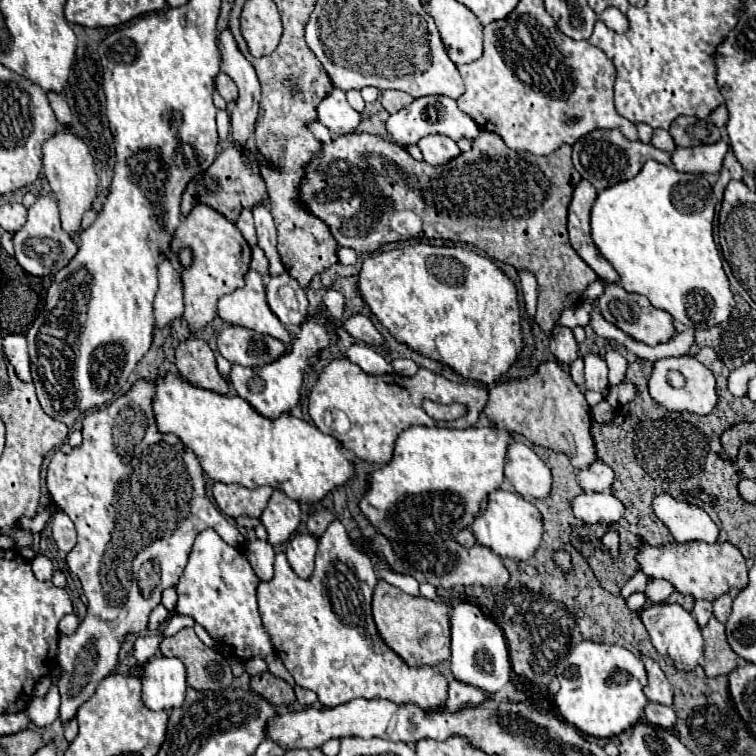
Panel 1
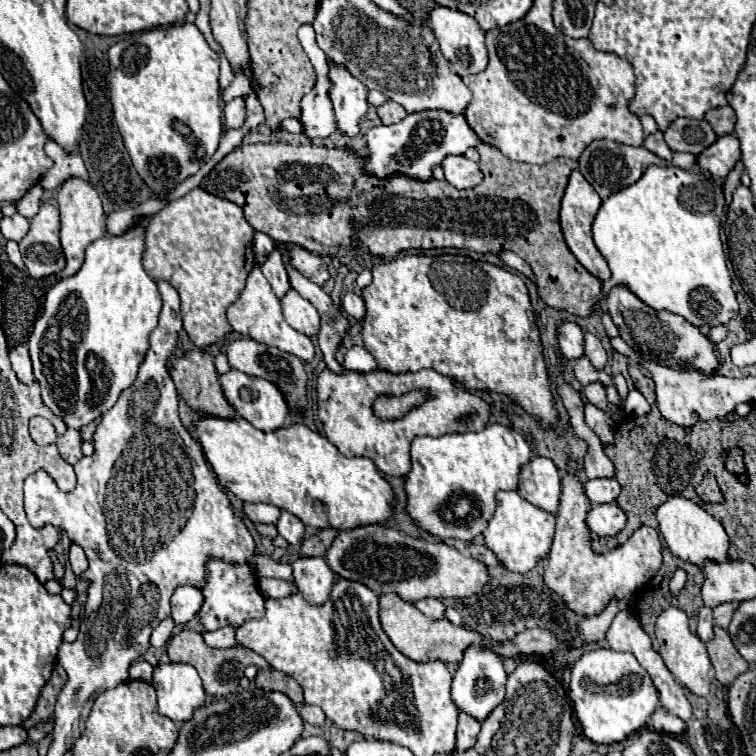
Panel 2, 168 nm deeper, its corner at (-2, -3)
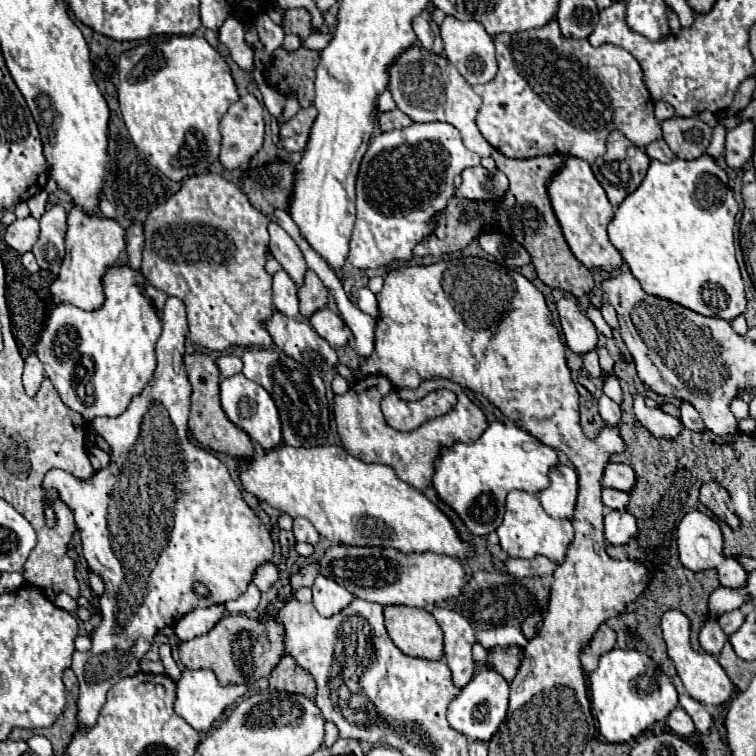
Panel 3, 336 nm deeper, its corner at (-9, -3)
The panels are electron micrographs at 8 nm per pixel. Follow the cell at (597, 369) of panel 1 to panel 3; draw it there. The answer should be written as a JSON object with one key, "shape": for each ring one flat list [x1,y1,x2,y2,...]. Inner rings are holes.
{"shape":[[601,395,599,397,599,413,601,413,601,417,603,417,603,421,607,423,607,425,617,425,619,423,619,417,621,417,621,409,619,409,619,405,613,401,613,399,609,399,607,395]]}

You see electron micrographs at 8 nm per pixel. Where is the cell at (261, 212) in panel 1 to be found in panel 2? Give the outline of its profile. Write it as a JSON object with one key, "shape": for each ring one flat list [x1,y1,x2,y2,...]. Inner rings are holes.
{"shape":[[274,249,270,255,268,255,268,261,264,265,260,265,262,273,266,275,266,279,270,281,274,293,282,299,288,289,290,289,290,281,288,281,288,275,286,275,286,269,284,269,284,263,282,263,282,255,278,249]]}

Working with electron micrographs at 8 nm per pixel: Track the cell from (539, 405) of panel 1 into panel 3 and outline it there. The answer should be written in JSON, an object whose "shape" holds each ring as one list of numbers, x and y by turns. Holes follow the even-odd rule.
{"shape":[[607,463,605,471,603,471,603,479,601,485,603,487,611,487,611,489,621,489,627,491,633,487,635,483,635,473,629,465,621,465,621,463]]}

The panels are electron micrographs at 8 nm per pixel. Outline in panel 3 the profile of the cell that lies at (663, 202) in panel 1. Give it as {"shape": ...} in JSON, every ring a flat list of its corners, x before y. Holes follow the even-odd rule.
{"shape":[[707,153,693,161,651,161,643,183,617,207,607,233,645,293,679,303,705,317,731,321,745,311,747,299,733,247,733,227,739,209,733,191,719,181,723,175,725,171]]}

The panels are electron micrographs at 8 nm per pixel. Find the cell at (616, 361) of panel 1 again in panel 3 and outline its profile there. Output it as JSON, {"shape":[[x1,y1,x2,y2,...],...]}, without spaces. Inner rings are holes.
{"shape":[[633,393,633,411,635,411,635,417,639,419,639,423,643,427,647,427,653,435,675,437,683,429,679,419,675,419,671,415,665,415,659,407,647,409,645,407,645,399,643,399,641,393]]}

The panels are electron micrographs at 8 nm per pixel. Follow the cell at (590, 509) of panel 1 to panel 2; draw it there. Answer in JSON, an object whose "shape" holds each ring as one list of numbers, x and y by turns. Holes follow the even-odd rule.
{"shape":[[604,503,594,505,586,521,592,533,596,533,598,537,608,537,622,531,622,527,626,525,626,515,616,503]]}

